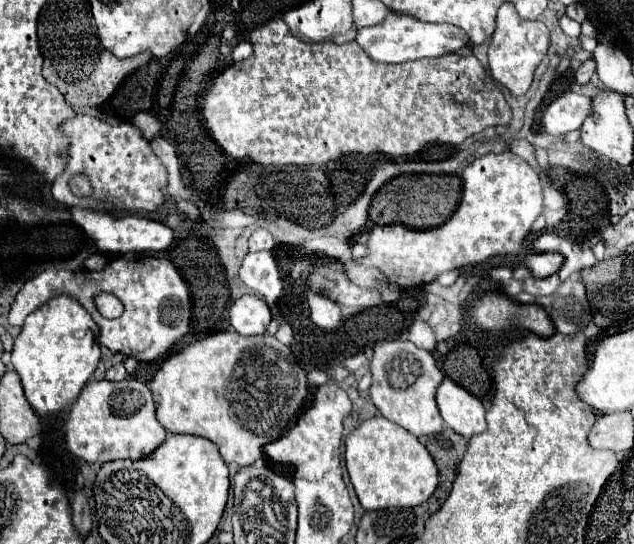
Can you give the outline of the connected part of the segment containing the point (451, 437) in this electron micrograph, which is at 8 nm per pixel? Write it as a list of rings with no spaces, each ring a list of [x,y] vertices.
[[[448,427],[444,431],[440,431],[438,435],[428,437],[426,447],[428,447],[430,455],[434,457],[434,461],[438,465],[438,471],[440,471],[438,489],[428,499],[428,511],[430,513],[436,513],[444,505],[444,501],[448,499],[454,477],[456,477],[458,463],[460,463],[462,455],[466,453],[466,443],[468,441],[462,435],[458,435],[456,431],[452,431]]]

